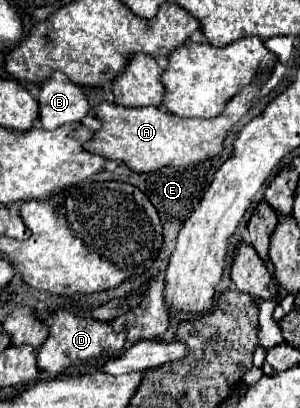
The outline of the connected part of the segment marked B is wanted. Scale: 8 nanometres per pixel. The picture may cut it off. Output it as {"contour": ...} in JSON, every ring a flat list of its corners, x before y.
{"contour":[[53,71,39,87,39,123,47,131,63,123,77,123,91,111,83,89,59,71]]}

